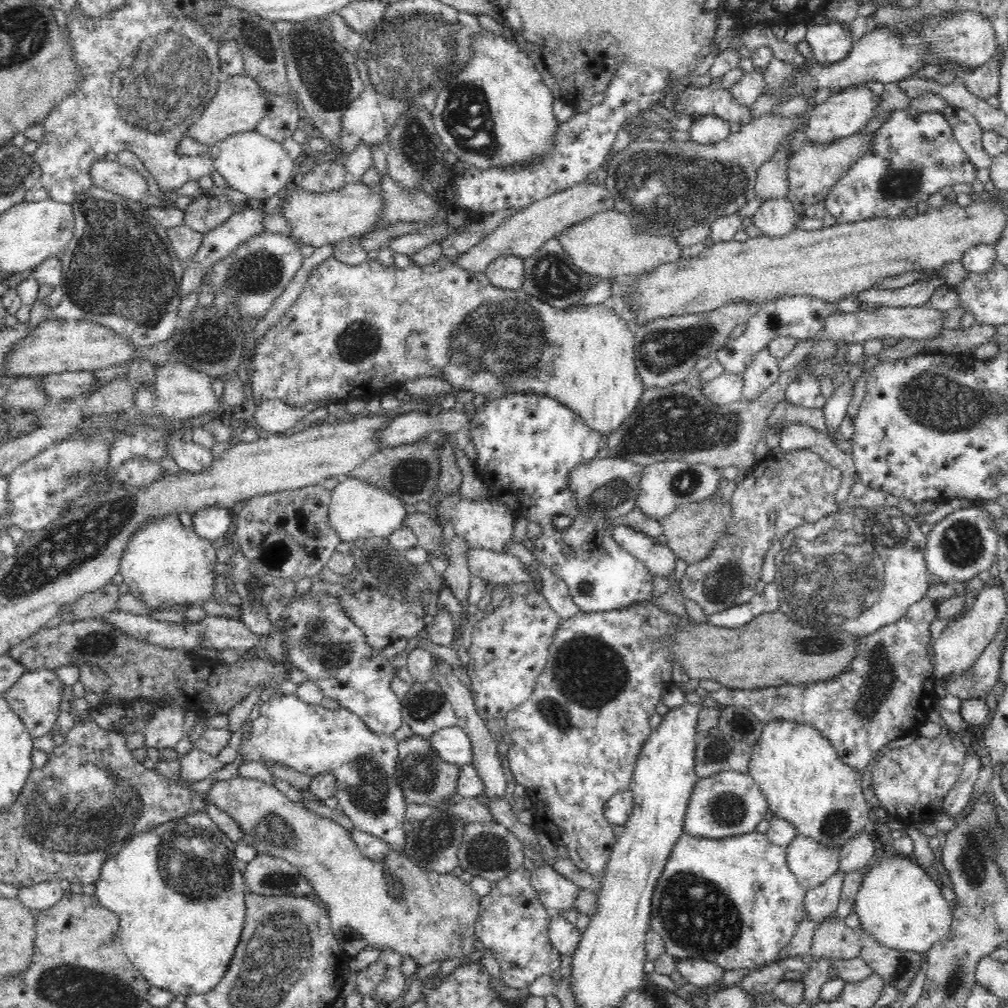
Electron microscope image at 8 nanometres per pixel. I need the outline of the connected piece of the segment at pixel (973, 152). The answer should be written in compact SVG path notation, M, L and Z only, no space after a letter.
M949 105L943 116L950 123L956 141L961 145L964 153L969 156L972 164L987 170L993 159L983 148L983 129L978 125L975 117L964 108Z

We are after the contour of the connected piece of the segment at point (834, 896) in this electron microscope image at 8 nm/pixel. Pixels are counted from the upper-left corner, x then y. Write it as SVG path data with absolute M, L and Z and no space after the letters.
M839 870L824 884L820 884L806 893L805 907L811 918L820 922L831 916L832 912L838 908L842 888L844 888L844 876L846 876L846 872Z

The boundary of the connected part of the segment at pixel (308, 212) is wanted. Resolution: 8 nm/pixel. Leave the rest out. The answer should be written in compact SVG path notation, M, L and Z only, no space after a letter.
M354 180L348 182L348 184L344 185L341 189L336 189L333 191L328 191L324 193L313 193L302 190L300 187L288 187L285 189L284 196L281 196L281 208L283 211L284 218L286 218L286 221L291 224L291 237L295 242L298 242L298 244L302 244L302 246L309 245L310 247L321 247L324 245L331 245L334 244L334 242L340 242L341 240L347 239L349 236L354 236L355 238L361 238L364 235L367 235L368 233L371 233L372 231L375 231L378 228L385 228L384 226L379 226L379 222L382 222L382 216L384 216L384 210L386 210L386 198L384 198L383 194L383 188L381 183L378 186L370 187L366 186L362 183L356 182Z

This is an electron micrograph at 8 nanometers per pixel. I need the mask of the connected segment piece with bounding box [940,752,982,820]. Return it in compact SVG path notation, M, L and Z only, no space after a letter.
M968 752L960 778L946 795L940 812L944 811L944 814L948 814L948 817L952 817L954 820L963 813L964 808L970 802L978 772L982 768L980 759L975 752Z

